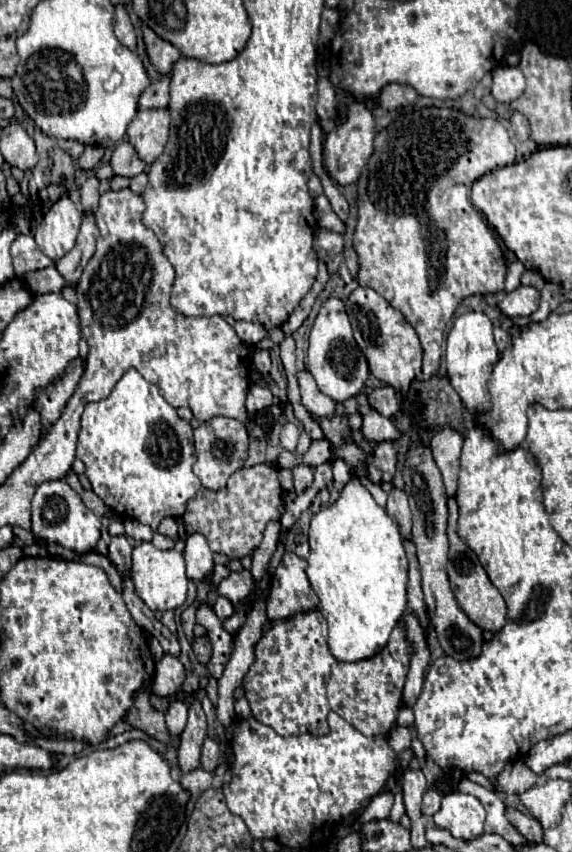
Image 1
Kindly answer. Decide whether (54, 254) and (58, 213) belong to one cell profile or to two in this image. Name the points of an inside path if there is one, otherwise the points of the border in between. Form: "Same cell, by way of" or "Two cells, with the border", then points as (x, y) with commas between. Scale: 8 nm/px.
Same cell, by way of (50, 249)

